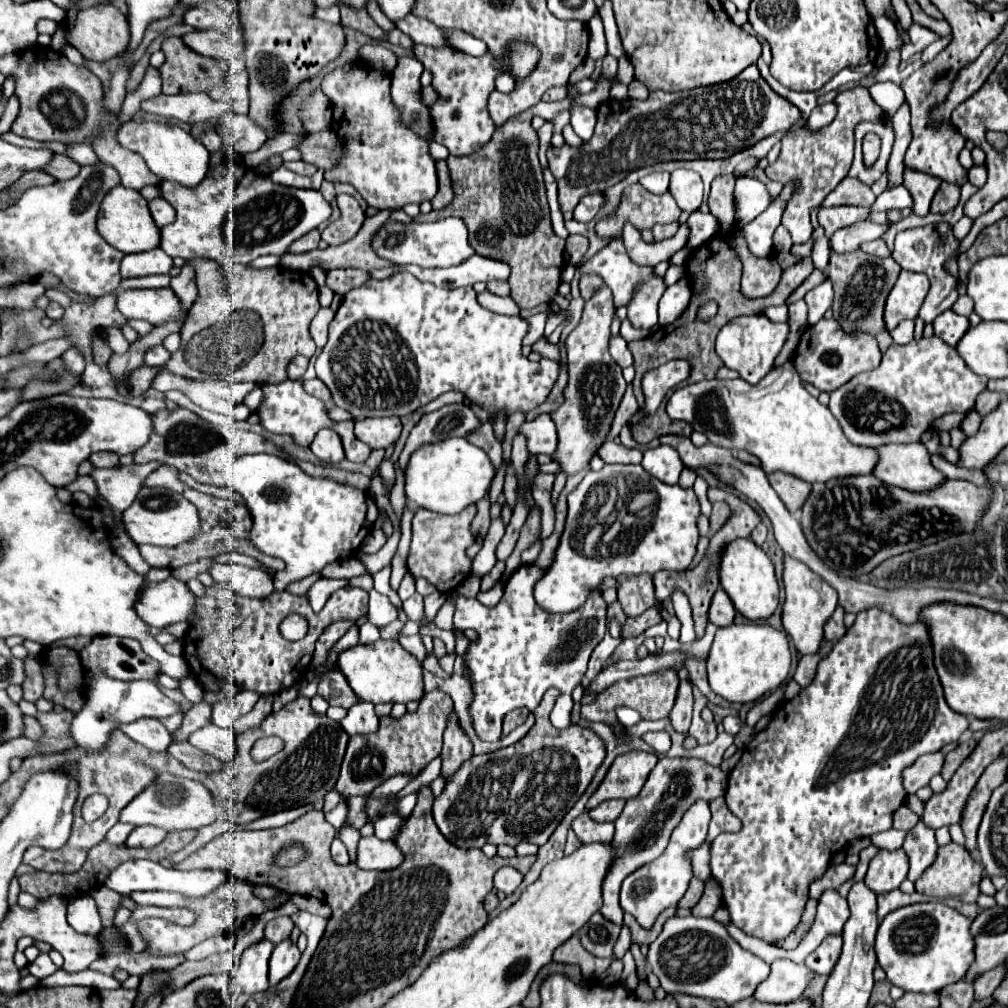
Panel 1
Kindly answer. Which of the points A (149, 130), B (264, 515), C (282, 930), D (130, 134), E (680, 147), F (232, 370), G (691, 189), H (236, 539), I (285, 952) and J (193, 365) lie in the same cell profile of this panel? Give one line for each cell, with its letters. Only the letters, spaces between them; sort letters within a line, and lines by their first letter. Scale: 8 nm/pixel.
A D
B
C
E
F J
G
H
I

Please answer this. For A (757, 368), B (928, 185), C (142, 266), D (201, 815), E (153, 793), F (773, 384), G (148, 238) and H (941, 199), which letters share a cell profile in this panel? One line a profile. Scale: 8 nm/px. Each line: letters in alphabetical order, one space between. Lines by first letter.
A
B
C
D E
F
G
H

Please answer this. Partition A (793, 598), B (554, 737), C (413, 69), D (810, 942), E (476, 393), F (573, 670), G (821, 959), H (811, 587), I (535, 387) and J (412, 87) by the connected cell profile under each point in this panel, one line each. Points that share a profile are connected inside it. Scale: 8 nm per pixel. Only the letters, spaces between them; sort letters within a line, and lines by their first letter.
A H
B
C J
D
E I
F
G

